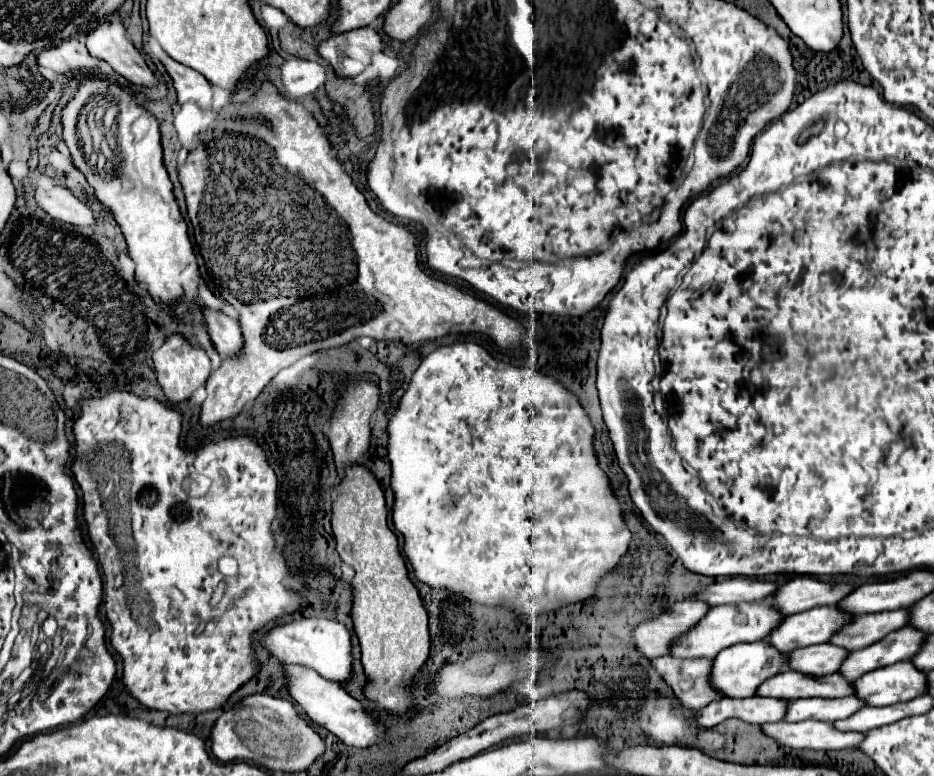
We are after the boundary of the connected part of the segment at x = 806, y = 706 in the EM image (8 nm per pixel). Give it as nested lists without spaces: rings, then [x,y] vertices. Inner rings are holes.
[[[855,696],[847,698],[807,698],[807,700],[791,700],[787,704],[787,712],[783,716],[785,722],[801,722],[801,720],[823,720],[823,722],[835,722],[841,718],[849,718],[859,708],[863,708],[863,702]]]

